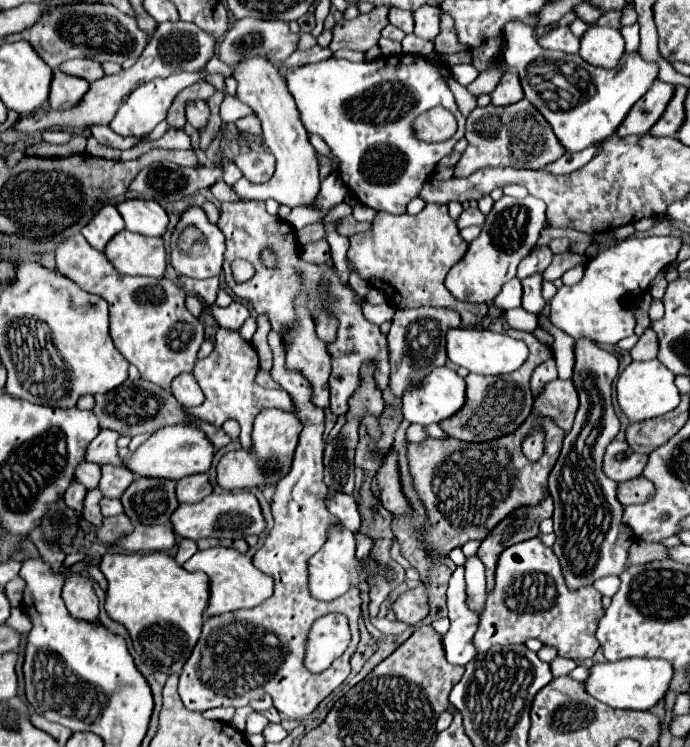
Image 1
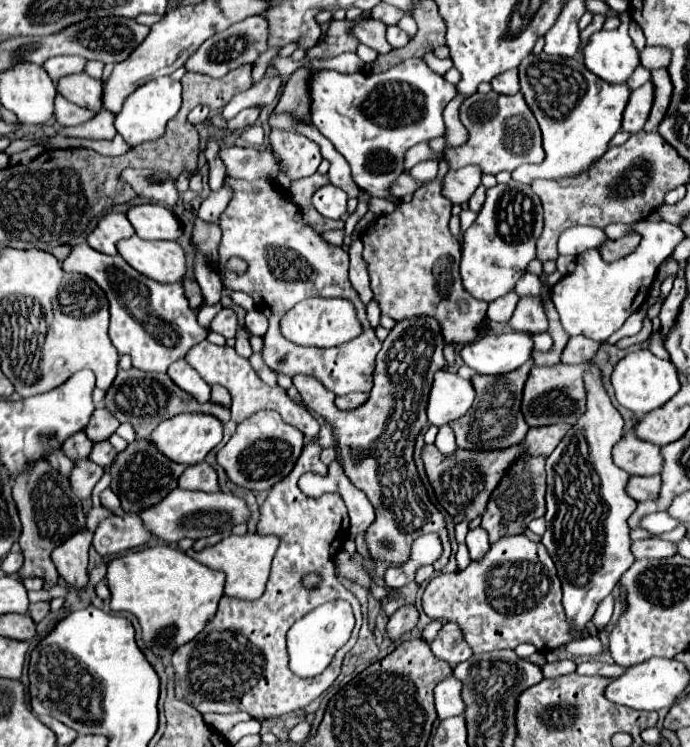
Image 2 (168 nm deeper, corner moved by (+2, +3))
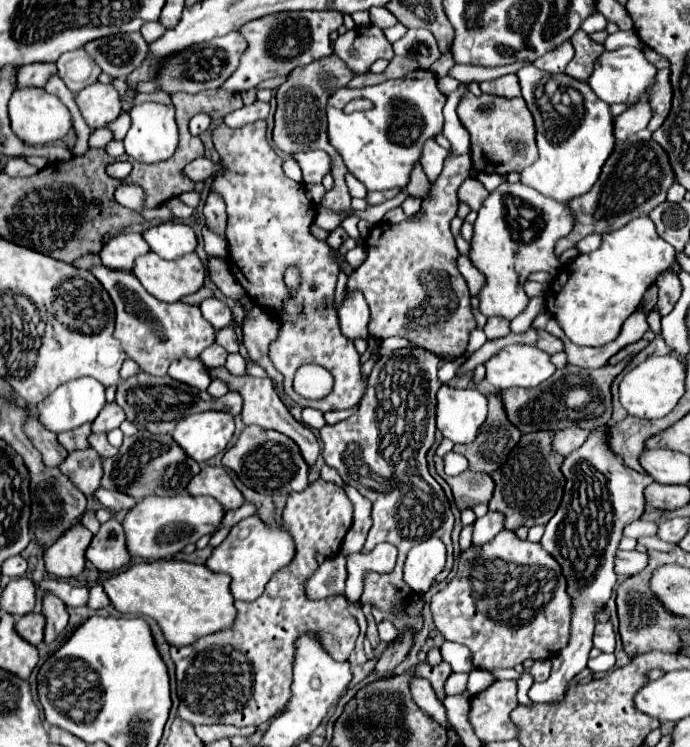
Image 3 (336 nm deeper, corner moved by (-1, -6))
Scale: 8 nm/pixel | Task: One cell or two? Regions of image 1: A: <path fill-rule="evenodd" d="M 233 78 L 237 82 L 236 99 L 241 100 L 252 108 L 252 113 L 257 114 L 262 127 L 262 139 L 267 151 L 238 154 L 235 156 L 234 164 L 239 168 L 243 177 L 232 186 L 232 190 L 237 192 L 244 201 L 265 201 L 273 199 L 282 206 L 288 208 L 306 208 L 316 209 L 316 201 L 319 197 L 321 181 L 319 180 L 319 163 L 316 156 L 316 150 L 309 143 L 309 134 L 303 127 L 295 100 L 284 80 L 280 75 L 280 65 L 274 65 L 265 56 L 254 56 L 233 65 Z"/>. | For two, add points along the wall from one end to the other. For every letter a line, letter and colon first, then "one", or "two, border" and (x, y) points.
A: two, border (267, 149), (275, 158), (275, 169), (270, 178), (266, 181), (255, 183), (243, 177)

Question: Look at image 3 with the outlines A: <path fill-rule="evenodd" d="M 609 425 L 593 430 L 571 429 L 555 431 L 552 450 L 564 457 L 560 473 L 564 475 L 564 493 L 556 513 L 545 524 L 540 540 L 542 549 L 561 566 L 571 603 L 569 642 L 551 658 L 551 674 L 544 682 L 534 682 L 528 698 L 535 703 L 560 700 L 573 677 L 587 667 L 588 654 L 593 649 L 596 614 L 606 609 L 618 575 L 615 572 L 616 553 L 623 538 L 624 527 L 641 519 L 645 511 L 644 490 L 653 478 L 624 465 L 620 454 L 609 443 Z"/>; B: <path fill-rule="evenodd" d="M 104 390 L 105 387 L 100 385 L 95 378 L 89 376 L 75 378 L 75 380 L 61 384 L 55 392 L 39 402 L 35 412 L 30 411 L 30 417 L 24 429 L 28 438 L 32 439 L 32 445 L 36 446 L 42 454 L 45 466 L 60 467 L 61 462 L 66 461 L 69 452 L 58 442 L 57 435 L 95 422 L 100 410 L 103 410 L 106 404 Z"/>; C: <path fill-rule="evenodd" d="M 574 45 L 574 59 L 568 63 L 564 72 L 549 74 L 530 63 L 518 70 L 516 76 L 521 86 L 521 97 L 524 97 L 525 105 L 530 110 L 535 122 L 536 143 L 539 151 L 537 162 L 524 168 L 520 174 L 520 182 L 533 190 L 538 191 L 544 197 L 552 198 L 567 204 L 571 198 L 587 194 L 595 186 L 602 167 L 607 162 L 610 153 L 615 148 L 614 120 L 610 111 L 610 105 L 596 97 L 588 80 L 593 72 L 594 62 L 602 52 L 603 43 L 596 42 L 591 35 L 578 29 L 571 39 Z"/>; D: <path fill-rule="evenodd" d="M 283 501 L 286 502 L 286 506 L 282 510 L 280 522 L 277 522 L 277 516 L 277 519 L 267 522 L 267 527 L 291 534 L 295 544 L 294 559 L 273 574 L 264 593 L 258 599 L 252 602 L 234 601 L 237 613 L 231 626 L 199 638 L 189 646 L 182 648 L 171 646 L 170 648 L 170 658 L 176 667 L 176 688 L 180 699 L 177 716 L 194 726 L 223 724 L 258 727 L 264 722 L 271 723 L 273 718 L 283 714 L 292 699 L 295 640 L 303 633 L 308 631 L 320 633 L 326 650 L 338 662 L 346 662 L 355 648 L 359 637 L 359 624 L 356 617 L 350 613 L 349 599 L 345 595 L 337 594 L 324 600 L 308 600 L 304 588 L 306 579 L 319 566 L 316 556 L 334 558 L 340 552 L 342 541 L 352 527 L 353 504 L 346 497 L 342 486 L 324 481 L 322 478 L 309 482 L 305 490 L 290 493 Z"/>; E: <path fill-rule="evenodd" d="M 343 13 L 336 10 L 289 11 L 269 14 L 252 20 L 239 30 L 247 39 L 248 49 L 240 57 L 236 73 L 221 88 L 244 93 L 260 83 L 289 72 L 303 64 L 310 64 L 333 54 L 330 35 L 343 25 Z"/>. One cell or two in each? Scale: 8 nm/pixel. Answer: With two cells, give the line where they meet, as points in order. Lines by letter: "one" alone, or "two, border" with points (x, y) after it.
A: two, border (590, 431), (585, 440), (564, 457)
B: two, border (35, 411), (39, 423), (56, 435)
C: two, border (564, 73), (576, 78), (587, 81)
D: one
E: one

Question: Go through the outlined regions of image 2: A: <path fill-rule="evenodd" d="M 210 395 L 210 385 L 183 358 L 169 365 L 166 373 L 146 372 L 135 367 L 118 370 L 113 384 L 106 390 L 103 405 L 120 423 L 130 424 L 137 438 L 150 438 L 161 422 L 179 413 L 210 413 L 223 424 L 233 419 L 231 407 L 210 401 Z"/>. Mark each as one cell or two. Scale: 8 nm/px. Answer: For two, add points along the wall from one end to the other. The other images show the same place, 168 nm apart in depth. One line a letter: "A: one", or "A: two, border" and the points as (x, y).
A: two, border (167, 372), (181, 389), (185, 390), (195, 399), (209, 401)

